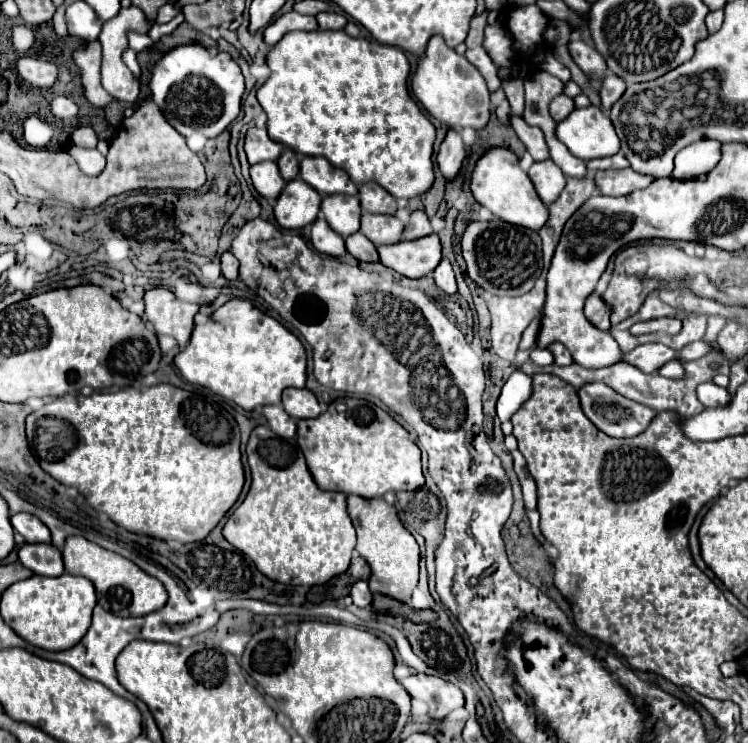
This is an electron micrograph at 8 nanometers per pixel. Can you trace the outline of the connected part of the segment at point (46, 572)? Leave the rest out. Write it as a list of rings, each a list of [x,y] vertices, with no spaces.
[[[24,543],[18,549],[18,557],[20,557],[20,563],[36,575],[47,577],[64,575],[64,559],[62,559],[60,549],[56,549],[54,545]]]

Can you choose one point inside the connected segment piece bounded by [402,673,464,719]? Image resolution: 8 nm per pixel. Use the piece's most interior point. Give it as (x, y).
(442, 697)

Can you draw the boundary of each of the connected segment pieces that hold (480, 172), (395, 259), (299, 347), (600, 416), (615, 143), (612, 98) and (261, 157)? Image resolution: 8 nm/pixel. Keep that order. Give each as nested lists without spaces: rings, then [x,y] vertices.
[[[496,147],[478,159],[474,173],[470,177],[470,189],[480,205],[488,207],[496,217],[500,217],[506,223],[526,227],[532,231],[540,231],[542,225],[546,225],[548,207],[542,203],[542,199],[538,199],[532,181],[518,167],[518,157],[508,149]]]
[[[436,233],[414,241],[400,241],[396,245],[378,245],[376,249],[382,265],[410,279],[420,279],[432,273],[442,259]]]
[[[232,299],[224,303],[212,313],[208,323],[194,327],[190,343],[174,357],[174,365],[186,381],[208,387],[224,399],[238,403],[246,411],[252,411],[256,405],[280,405],[280,395],[284,389],[306,385],[306,351],[300,339],[276,319],[256,309],[248,299]]]
[[[588,383],[586,387],[582,387],[580,389],[580,403],[582,403],[582,409],[584,409],[586,417],[602,433],[606,433],[610,437],[636,437],[648,427],[648,423],[656,415],[654,409],[648,409],[648,407],[644,407],[640,403],[634,403],[634,401],[618,395],[614,389],[610,389],[604,383]]]
[[[594,105],[572,111],[556,127],[558,139],[578,159],[602,159],[620,151],[620,139],[610,119]]]
[[[608,75],[602,85],[600,85],[600,99],[602,99],[602,107],[608,111],[624,93],[626,83],[618,77],[618,75]]]
[[[250,127],[246,133],[246,143],[244,143],[244,151],[248,155],[248,163],[260,163],[260,161],[276,161],[282,153],[284,145],[276,143],[268,137],[266,129],[258,129],[258,127]]]

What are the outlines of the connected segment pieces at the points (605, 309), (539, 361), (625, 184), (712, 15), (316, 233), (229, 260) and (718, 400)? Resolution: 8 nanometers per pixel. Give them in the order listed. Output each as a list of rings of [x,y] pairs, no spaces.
[[[594,291],[588,299],[586,299],[586,305],[584,305],[584,315],[586,319],[602,329],[602,331],[608,331],[610,329],[610,311],[612,307],[602,299],[602,295],[598,291]]]
[[[532,349],[530,359],[532,359],[534,365],[544,367],[544,365],[550,365],[552,363],[552,353],[548,349]]]
[[[628,167],[616,171],[598,171],[594,175],[594,181],[602,195],[620,197],[620,195],[630,195],[630,191],[648,187],[654,179],[650,179],[648,175],[640,175]]]
[[[723,10],[709,12],[705,19],[709,34],[717,32],[722,26],[723,20],[724,20]]]
[[[322,215],[312,223],[310,239],[312,239],[312,245],[318,253],[332,255],[332,257],[340,257],[346,253],[344,239],[334,229],[330,229],[330,225],[322,219]]]
[[[230,251],[222,253],[220,259],[222,259],[222,275],[226,279],[236,279],[238,277],[238,259]]]
[[[708,381],[708,383],[698,385],[698,399],[700,399],[700,403],[702,403],[704,407],[720,407],[720,405],[730,403],[732,395],[730,395],[726,389],[718,387],[716,383]]]

